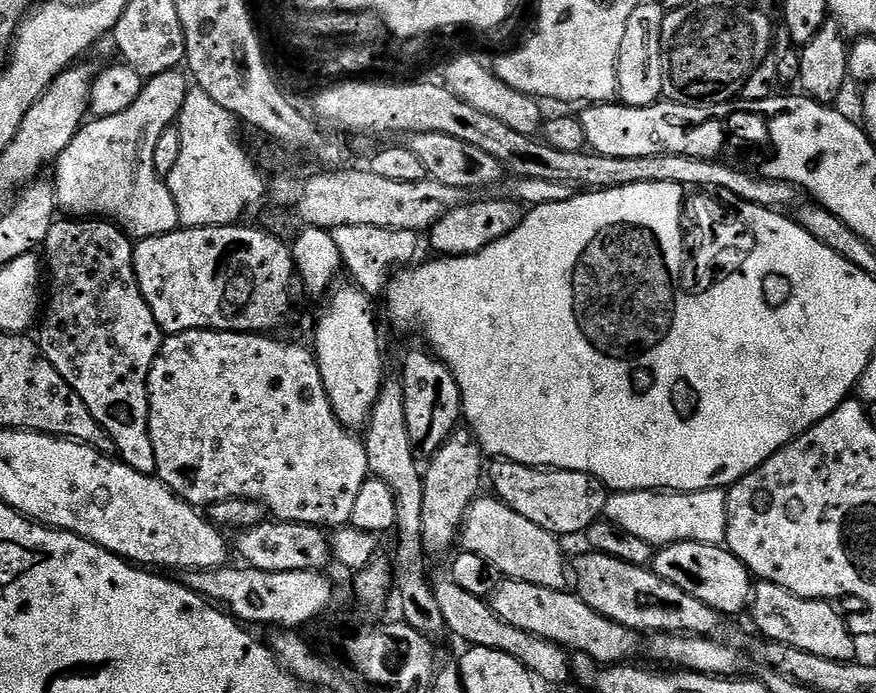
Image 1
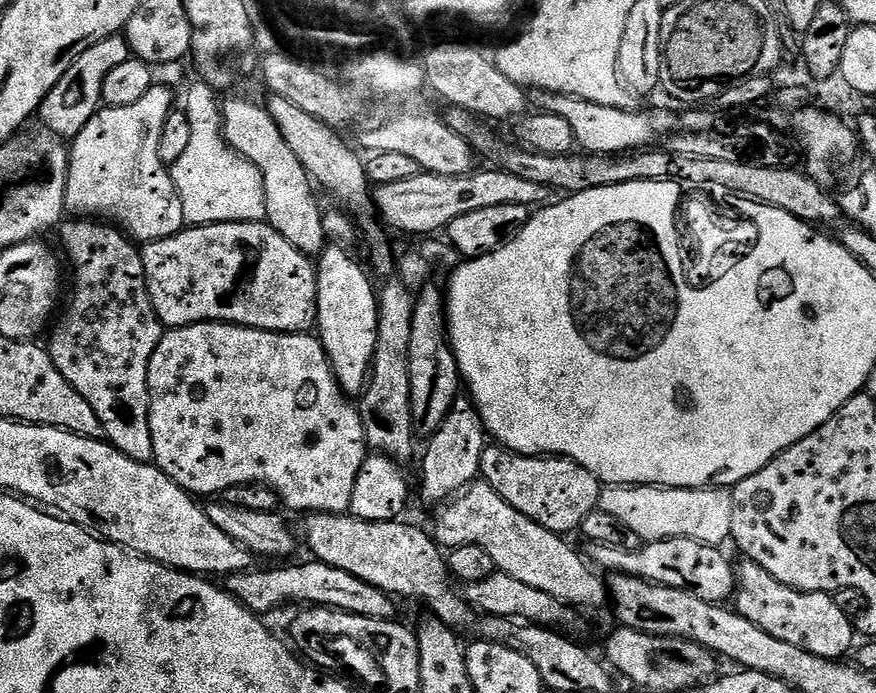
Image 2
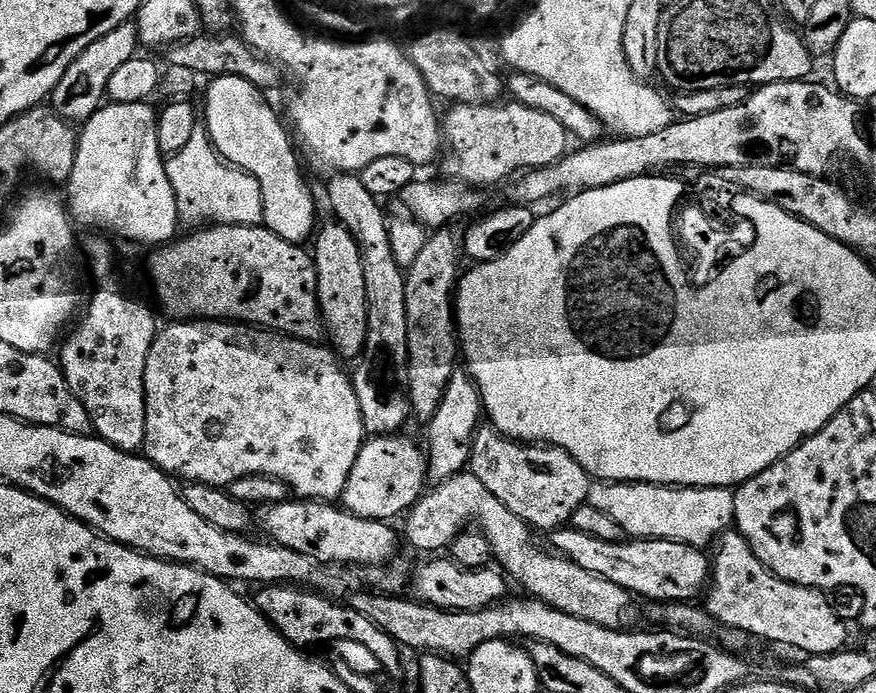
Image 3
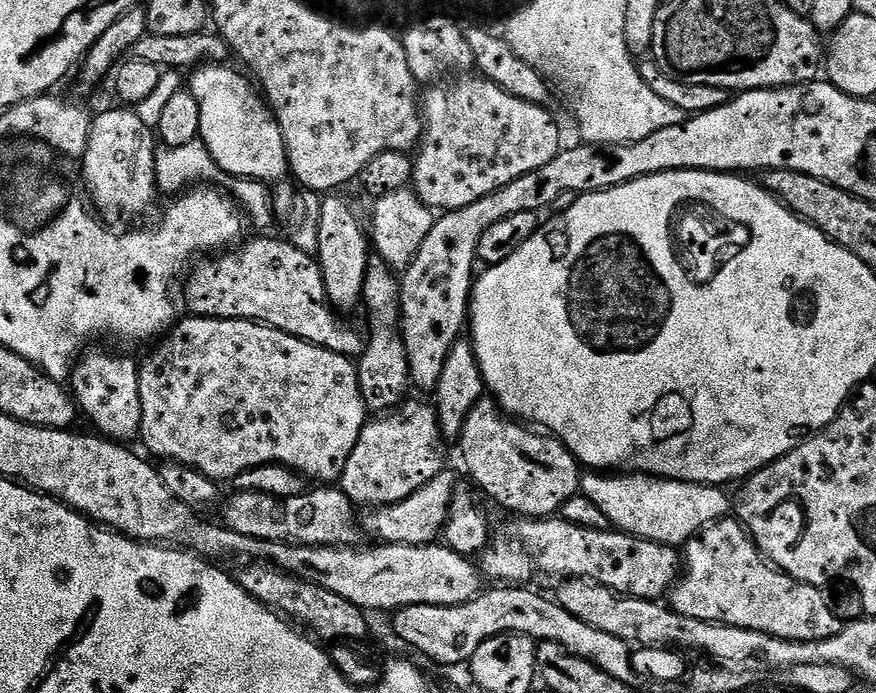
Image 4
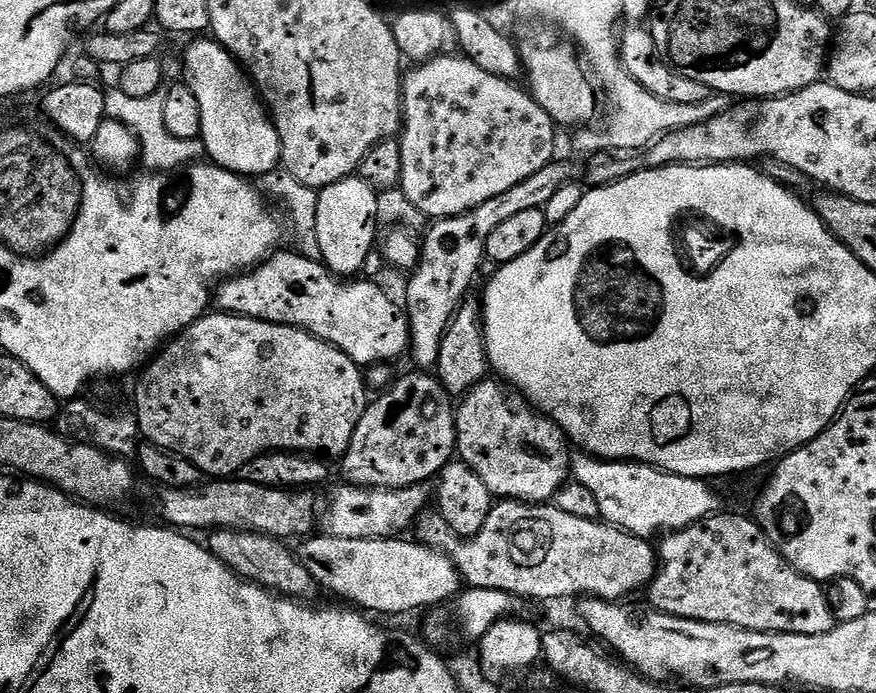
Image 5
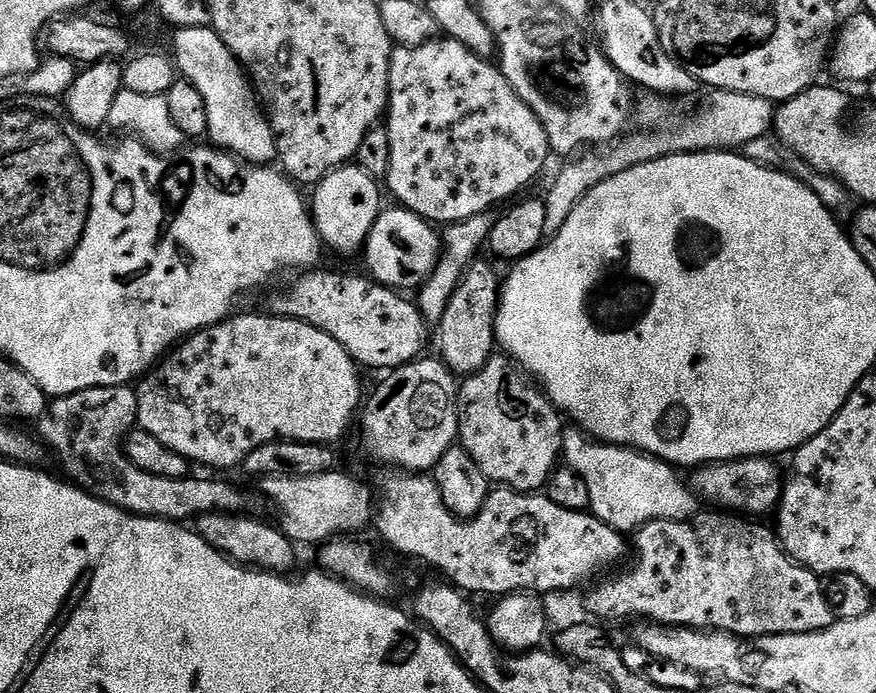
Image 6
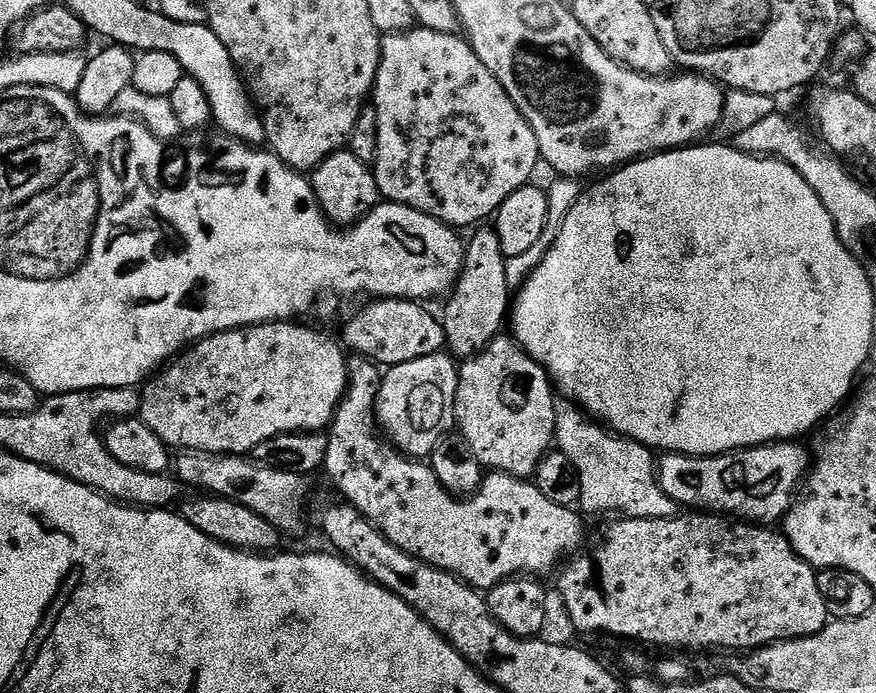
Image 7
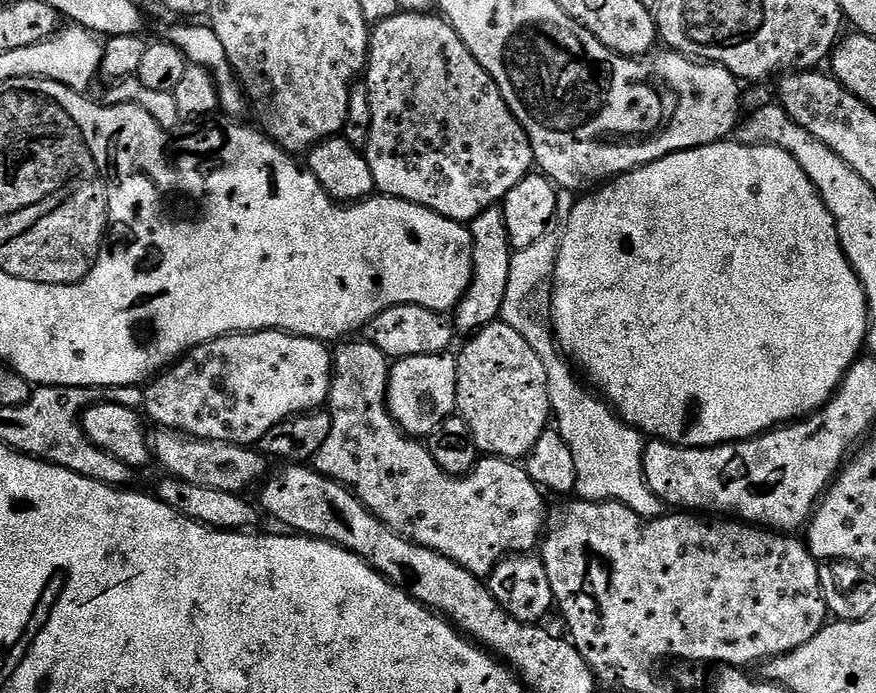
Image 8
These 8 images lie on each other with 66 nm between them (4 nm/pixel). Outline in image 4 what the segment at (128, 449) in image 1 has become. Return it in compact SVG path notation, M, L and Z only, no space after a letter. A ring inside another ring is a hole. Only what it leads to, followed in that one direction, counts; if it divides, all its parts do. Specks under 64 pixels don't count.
M88 350L77 359L70 377L70 391L79 411L92 419L99 435L113 442L132 442L142 426L142 398L140 397L140 369L137 361L112 352Z

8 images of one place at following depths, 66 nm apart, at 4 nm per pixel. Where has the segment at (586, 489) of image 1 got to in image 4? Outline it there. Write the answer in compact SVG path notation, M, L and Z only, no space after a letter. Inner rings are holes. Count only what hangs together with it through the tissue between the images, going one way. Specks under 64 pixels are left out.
M495 399L479 400L472 407L460 431L459 444L460 456L464 459L464 468L472 475L473 482L477 484L475 487L485 497L488 495L494 503L501 504L506 511L516 512L512 514L517 517L555 517L563 509L566 501L580 492L582 468L574 453L558 437L545 434L527 423L517 422L513 417L505 414Z

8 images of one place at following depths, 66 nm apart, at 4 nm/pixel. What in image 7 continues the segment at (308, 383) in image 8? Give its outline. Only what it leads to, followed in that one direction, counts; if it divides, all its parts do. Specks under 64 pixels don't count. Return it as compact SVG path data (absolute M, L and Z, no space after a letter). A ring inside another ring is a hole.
M273 322L271 324L250 324L247 328L231 328L228 332L215 332L213 336L206 336L203 340L197 340L195 344L191 345L187 350L181 351L167 366L161 367L143 385L140 392L140 411L138 413L139 419L146 422L146 426L150 426L150 430L154 430L154 434L158 434L158 438L163 440L165 444L171 446L176 450L187 450L190 452L212 452L215 456L248 456L255 448L262 446L262 442L266 442L270 438L278 438L282 434L290 434L291 432L324 432L325 429L331 425L336 418L336 409L339 408L341 400L344 399L344 391L348 388L348 365L349 361L344 360L345 349L339 343L335 344L328 336L323 336L320 332L315 332L312 328L307 328L304 322Z

